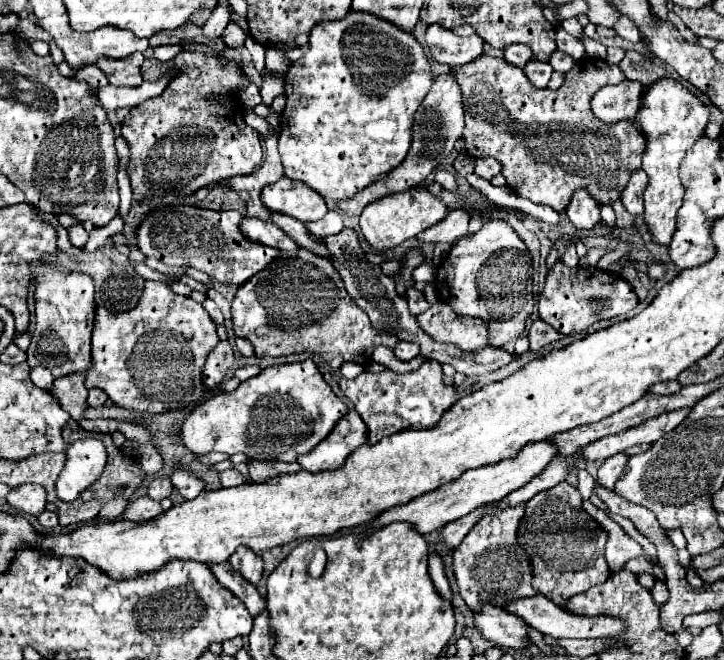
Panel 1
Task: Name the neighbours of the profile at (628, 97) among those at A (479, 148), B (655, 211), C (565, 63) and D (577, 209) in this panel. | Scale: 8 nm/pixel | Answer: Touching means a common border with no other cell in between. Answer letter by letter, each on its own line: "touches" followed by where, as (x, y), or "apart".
A: touches (601, 119)
B: touches (639, 105)
C: apart
D: apart

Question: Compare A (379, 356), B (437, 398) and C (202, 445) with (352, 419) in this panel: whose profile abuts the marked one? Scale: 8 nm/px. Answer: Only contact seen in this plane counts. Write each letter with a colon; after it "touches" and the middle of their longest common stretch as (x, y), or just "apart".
A: apart
B: touches (362, 421)
C: touches (325, 437)

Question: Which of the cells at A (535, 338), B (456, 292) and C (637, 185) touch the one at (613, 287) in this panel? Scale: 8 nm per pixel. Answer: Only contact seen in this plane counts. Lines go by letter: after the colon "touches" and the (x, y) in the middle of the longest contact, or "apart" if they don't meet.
A: touches (549, 324)
B: touches (536, 305)
C: apart

